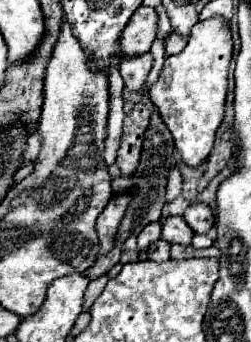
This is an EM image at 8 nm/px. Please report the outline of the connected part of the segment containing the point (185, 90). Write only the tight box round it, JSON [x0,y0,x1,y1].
[149,18,233,168]

